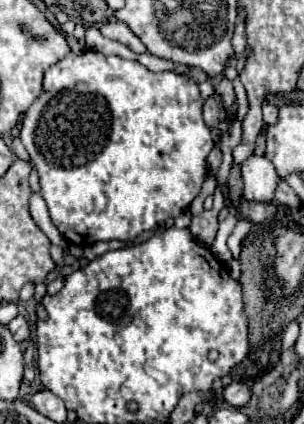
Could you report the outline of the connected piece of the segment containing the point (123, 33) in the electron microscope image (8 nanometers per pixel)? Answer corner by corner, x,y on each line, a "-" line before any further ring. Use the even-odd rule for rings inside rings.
108,21
104,23
104,27
100,29
104,37
108,39
116,39
120,43
124,43
126,47
130,47
134,53
146,53
146,45
130,31
128,25
120,23
120,21

